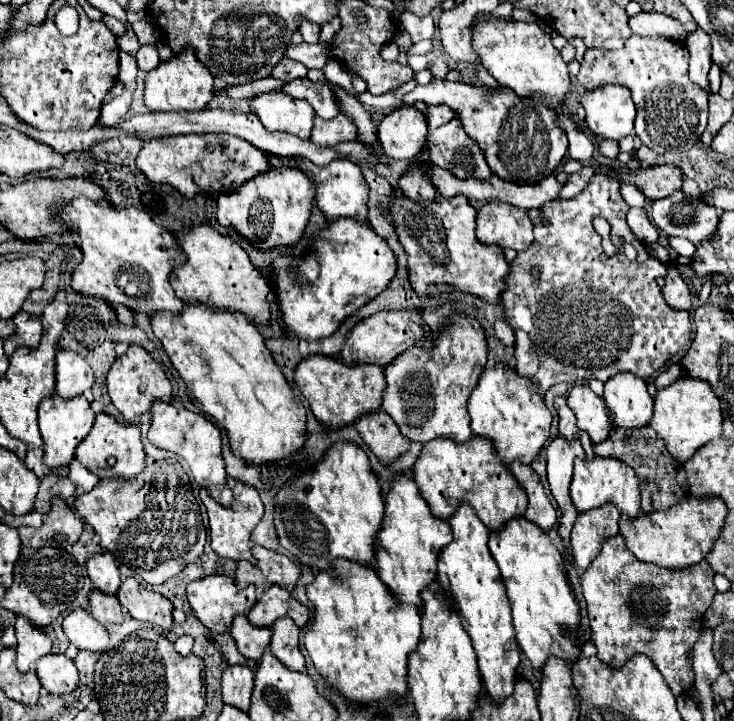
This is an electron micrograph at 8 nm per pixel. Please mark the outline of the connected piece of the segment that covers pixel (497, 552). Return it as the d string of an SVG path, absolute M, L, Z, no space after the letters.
M514 518L502 530L490 534L488 546L500 568L502 582L508 590L514 628L516 628L516 640L520 644L522 652L526 654L526 658L532 662L532 668L542 672L542 668L550 656L564 658L568 662L576 662L580 658L580 648L574 644L574 640L570 638L568 632L574 632L580 628L580 608L578 608L578 600L574 598L574 592L568 584L566 572L564 572L564 558L558 552L558 548L550 542L548 534L544 530L540 530L536 524L528 522L526 518Z

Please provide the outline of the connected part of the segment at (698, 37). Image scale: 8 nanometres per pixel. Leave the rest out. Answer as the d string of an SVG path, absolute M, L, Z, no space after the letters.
M698 28L696 32L692 32L686 38L684 44L690 50L690 80L710 94L710 88L708 88L708 70L712 66L712 62L710 62L710 36Z

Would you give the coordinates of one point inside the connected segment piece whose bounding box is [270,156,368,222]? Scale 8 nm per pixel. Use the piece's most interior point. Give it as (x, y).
(341, 192)

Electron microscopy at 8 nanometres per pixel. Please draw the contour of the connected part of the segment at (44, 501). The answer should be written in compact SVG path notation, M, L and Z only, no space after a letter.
M48 474L40 482L40 492L36 494L36 510L42 512L42 514L48 514L54 498L66 500L66 498L70 498L74 494L76 494L76 486L66 476Z

